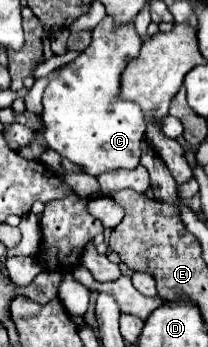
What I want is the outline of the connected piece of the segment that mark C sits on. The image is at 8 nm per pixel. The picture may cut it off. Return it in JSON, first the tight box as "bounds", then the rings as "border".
{"bounds":[41,16,145,176],"border":[[[105,16],[91,32],[91,44],[77,56],[71,64],[63,66],[63,70],[49,82],[43,94],[43,114],[41,120],[47,126],[45,140],[47,144],[57,150],[63,158],[71,160],[85,168],[87,174],[99,176],[107,170],[117,168],[135,168],[141,156],[141,138],[145,134],[145,118],[137,104],[125,102],[119,98],[119,76],[129,58],[137,56],[141,50],[141,36],[135,30],[135,24],[115,24],[113,16]]]}

